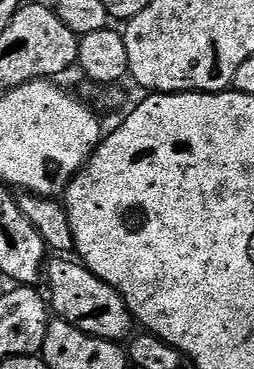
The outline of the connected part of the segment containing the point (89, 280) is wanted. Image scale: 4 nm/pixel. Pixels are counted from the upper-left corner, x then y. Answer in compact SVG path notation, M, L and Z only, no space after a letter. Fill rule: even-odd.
M55 257L55 260L53 259L45 267L45 283L47 279L45 291L49 296L50 310L69 325L81 329L81 333L86 335L112 341L126 340L132 334L133 320L131 311L122 297L109 284L101 281L101 277L97 277L74 258Z

